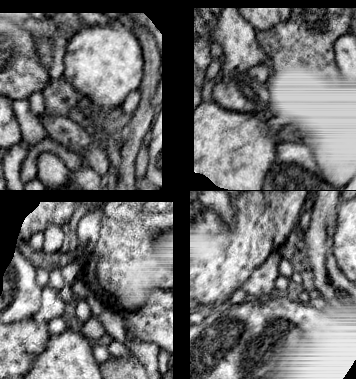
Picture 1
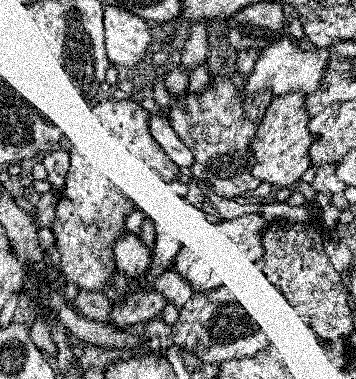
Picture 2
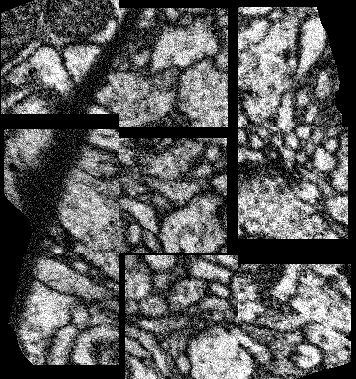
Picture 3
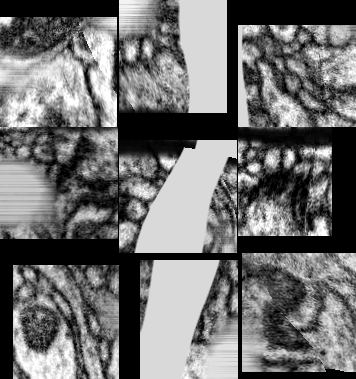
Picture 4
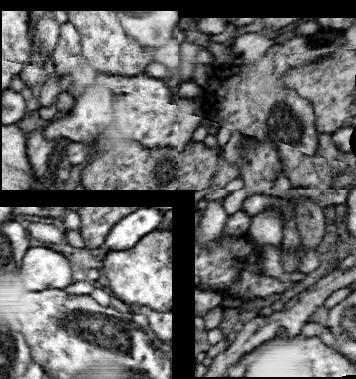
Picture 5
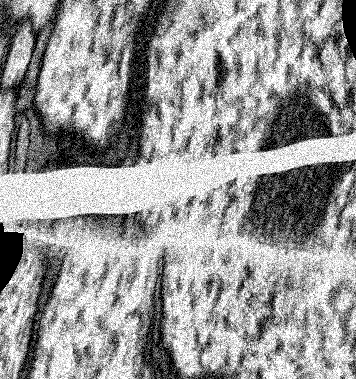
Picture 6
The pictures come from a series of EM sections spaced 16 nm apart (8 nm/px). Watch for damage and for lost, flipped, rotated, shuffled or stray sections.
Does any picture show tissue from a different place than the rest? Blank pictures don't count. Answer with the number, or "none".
6

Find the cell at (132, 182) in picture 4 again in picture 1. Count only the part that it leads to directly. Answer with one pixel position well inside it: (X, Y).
(220, 201)

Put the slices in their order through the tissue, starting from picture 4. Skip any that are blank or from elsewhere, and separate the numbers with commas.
4, 5, 1, 3, 2

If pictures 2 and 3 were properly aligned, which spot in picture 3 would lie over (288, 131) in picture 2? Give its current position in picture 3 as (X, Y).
(215, 88)

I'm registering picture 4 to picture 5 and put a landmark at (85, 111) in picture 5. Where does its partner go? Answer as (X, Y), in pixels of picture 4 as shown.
(287, 104)

